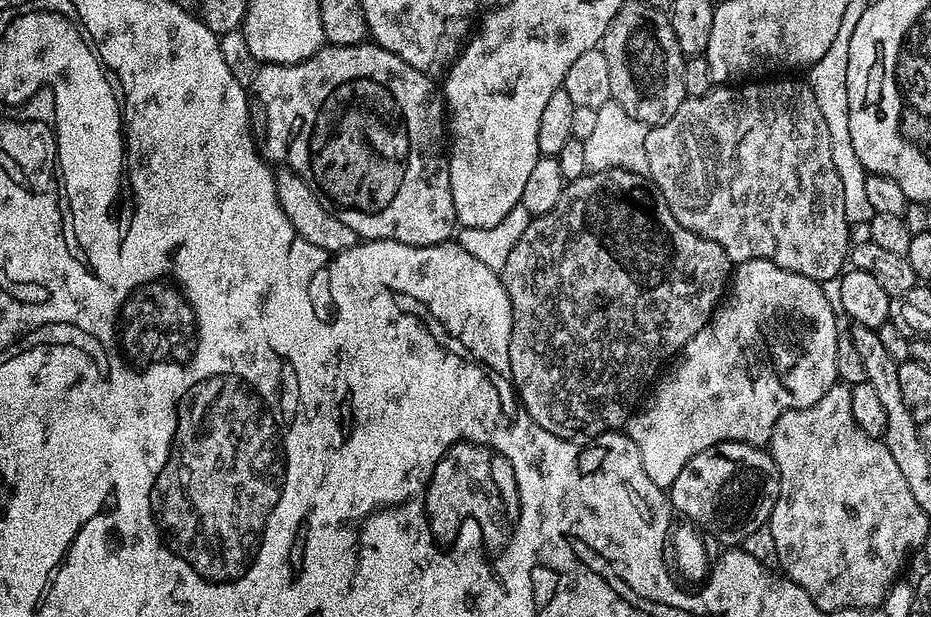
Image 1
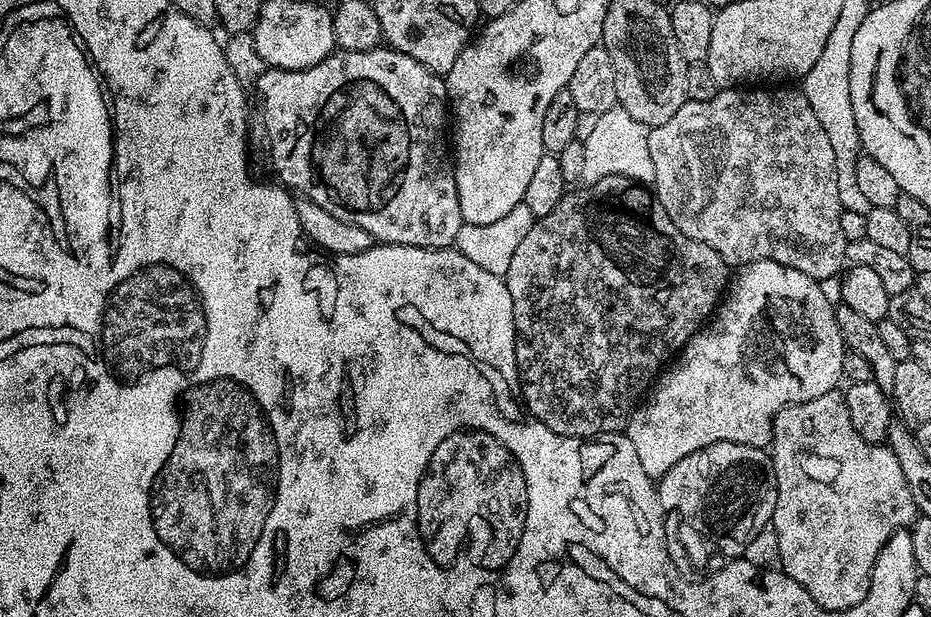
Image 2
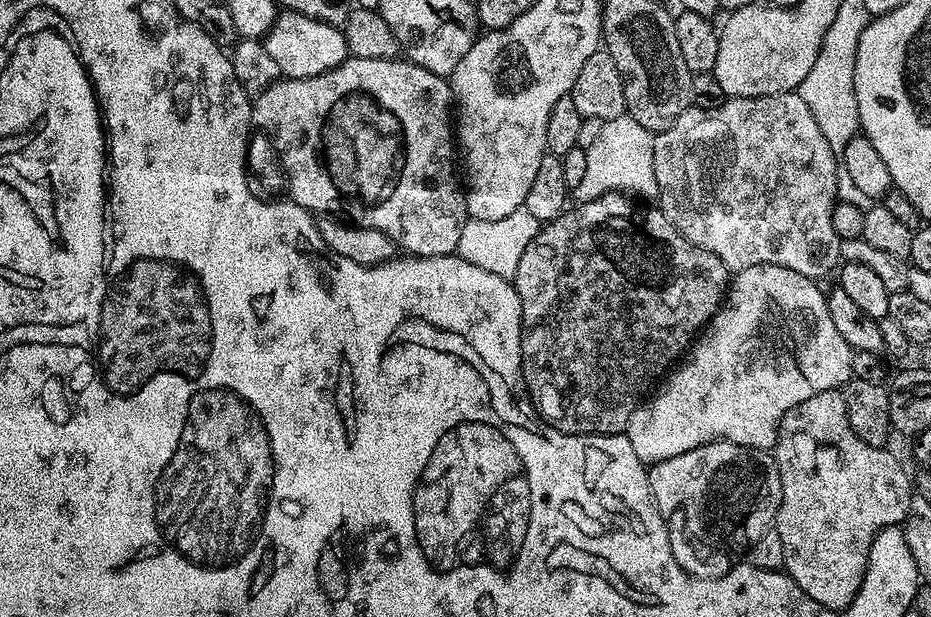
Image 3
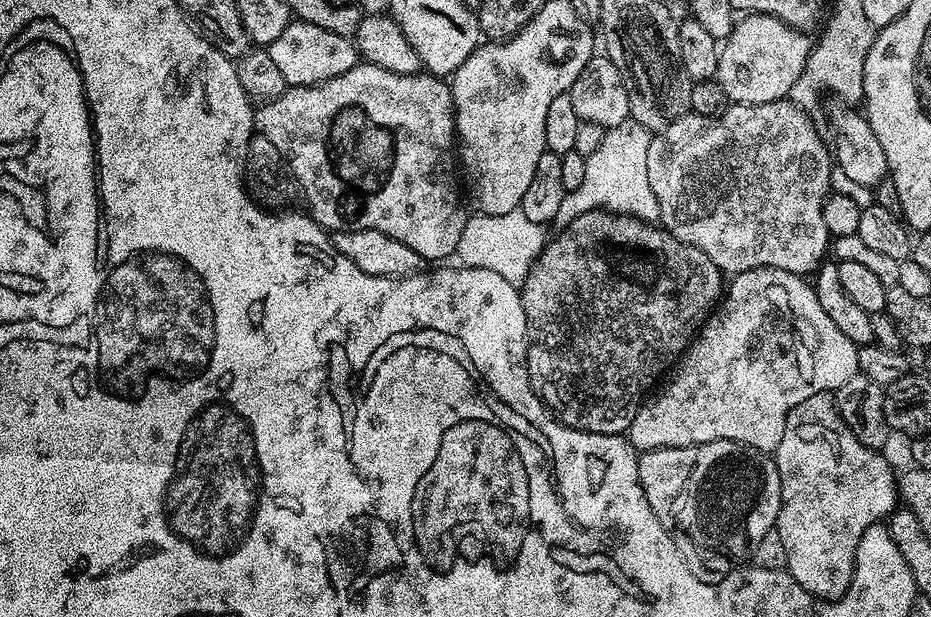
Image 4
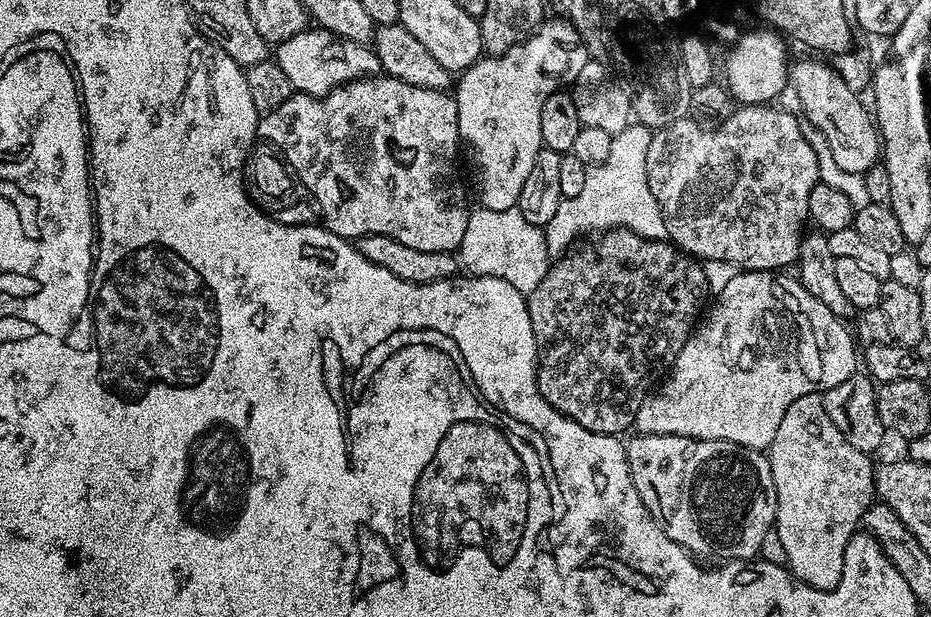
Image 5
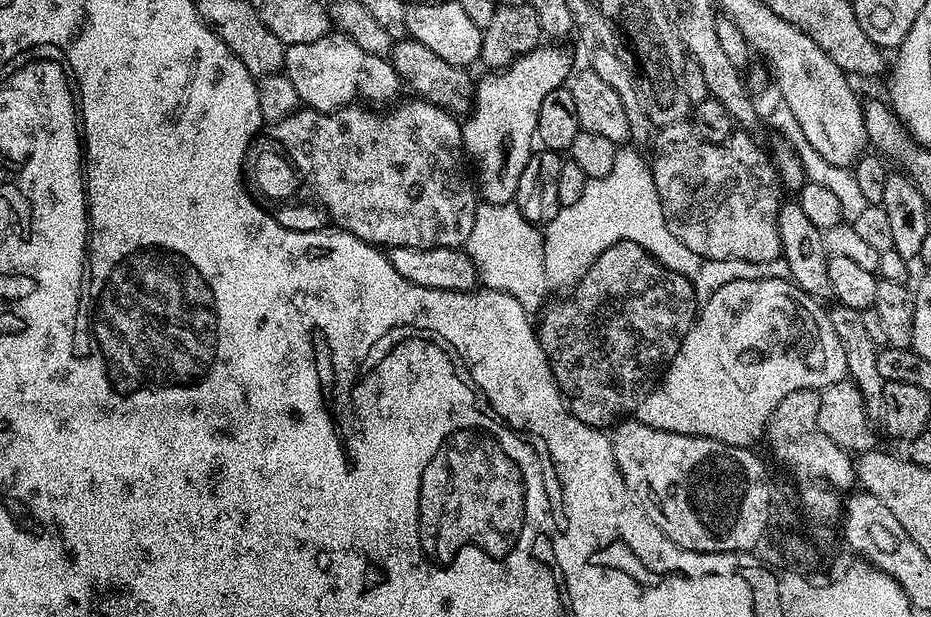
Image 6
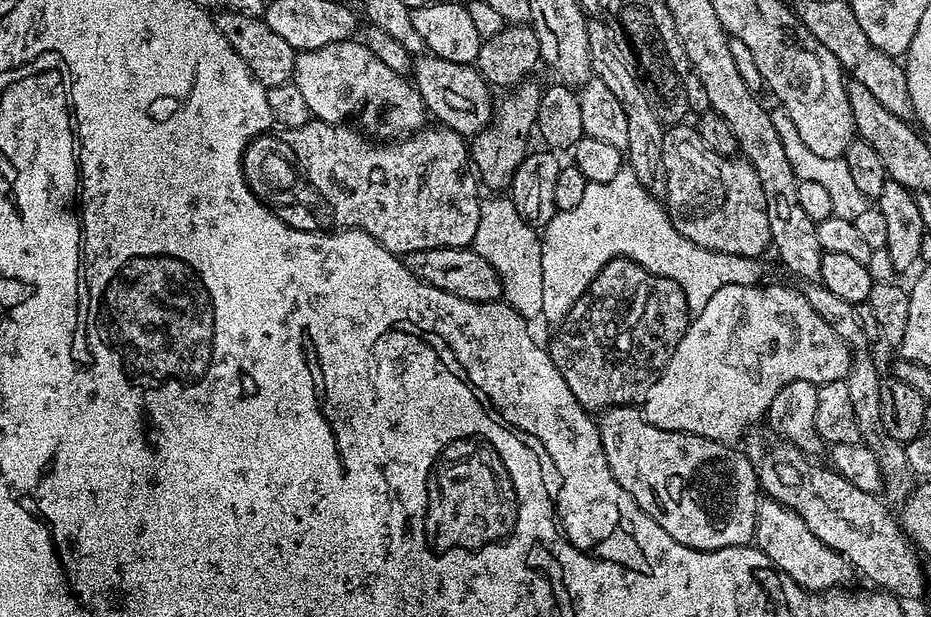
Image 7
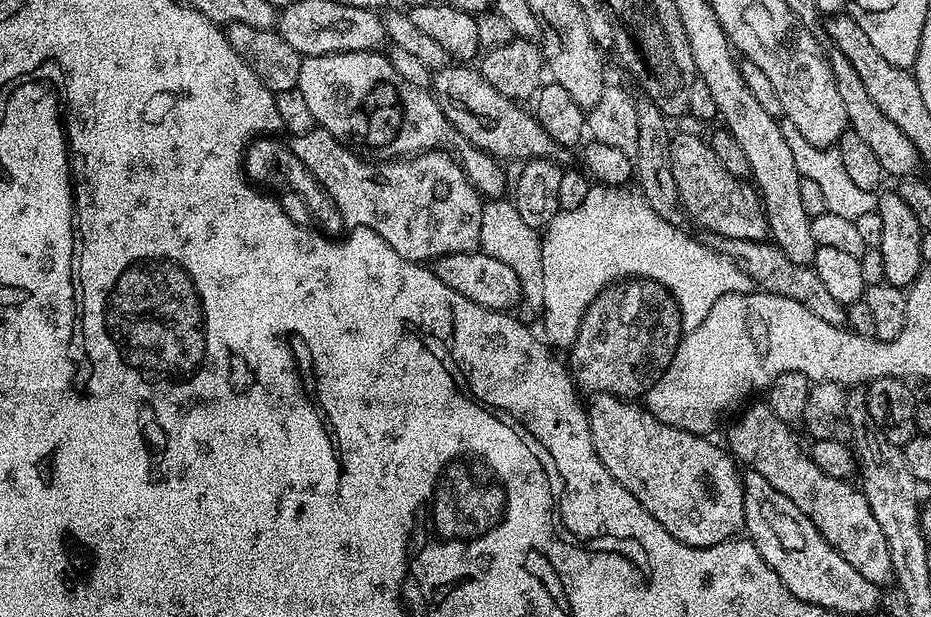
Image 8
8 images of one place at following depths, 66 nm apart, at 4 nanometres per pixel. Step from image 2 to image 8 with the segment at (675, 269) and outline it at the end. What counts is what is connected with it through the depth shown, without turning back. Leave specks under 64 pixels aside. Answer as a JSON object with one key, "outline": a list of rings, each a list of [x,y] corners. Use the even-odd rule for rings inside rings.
{"outline":[[[625,278],[603,288],[590,302],[580,322],[580,329],[571,348],[567,349],[566,367],[581,393],[605,392],[621,398],[644,398],[658,382],[658,378],[670,366],[682,339],[680,308],[672,293],[653,280]]]}

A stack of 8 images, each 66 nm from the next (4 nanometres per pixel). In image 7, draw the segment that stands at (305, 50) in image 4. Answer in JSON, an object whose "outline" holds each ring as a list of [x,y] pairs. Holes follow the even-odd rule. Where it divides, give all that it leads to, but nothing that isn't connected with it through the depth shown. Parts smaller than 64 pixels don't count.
{"outline":[[[356,38],[342,42],[330,42],[318,50],[297,52],[291,83],[298,86],[298,91],[302,93],[309,113],[315,119],[324,120],[327,124],[342,124],[351,121],[351,116],[356,116],[357,122],[355,121],[355,123],[369,137],[380,142],[395,142],[420,131],[426,124],[426,120],[424,120],[426,109],[411,79],[390,70],[390,66],[384,65],[368,49],[367,44]]]}

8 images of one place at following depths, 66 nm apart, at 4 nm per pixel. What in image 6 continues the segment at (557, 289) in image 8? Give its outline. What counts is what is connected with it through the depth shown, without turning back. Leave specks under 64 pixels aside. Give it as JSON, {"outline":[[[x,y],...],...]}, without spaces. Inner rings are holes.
{"outline":[[[636,146],[617,147],[614,166],[611,168],[610,174],[606,174],[606,178],[589,180],[586,190],[582,190],[582,198],[578,198],[578,202],[565,208],[560,207],[552,221],[543,225],[544,265],[549,289],[571,290],[575,288],[577,282],[586,274],[586,270],[590,270],[592,263],[610,246],[623,240],[642,246],[642,250],[649,252],[662,266],[685,276],[694,286],[697,301],[700,302],[710,299],[714,290],[722,290],[722,286],[726,286],[726,282],[757,280],[758,278],[785,278],[786,269],[783,259],[771,260],[765,264],[755,264],[745,260],[711,260],[702,258],[698,254],[694,254],[694,250],[682,246],[682,242],[678,242],[678,238],[674,238],[674,234],[670,234],[670,226],[666,222],[662,202],[658,198],[658,186],[654,186],[652,169],[645,153],[643,156],[640,152],[643,151]]]}

